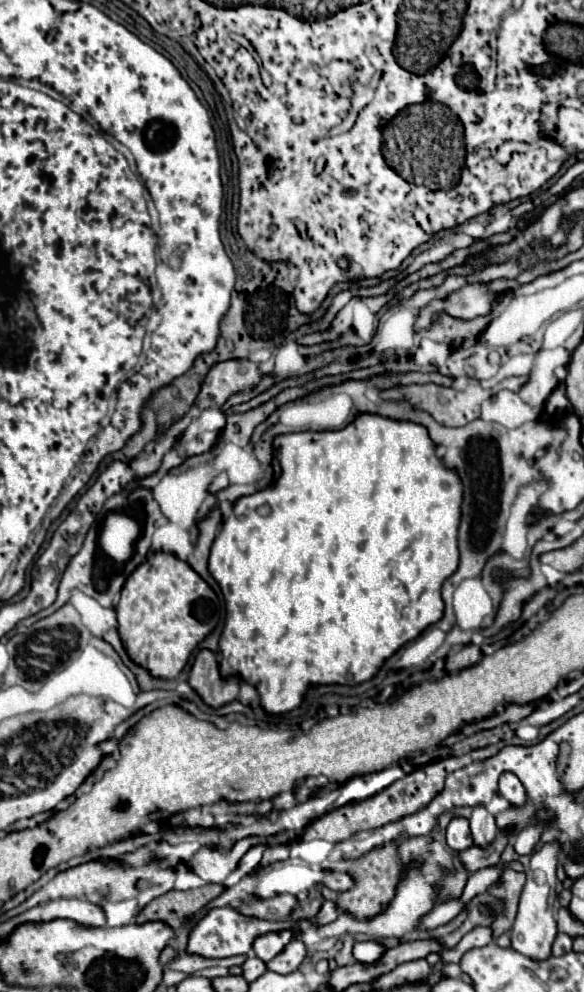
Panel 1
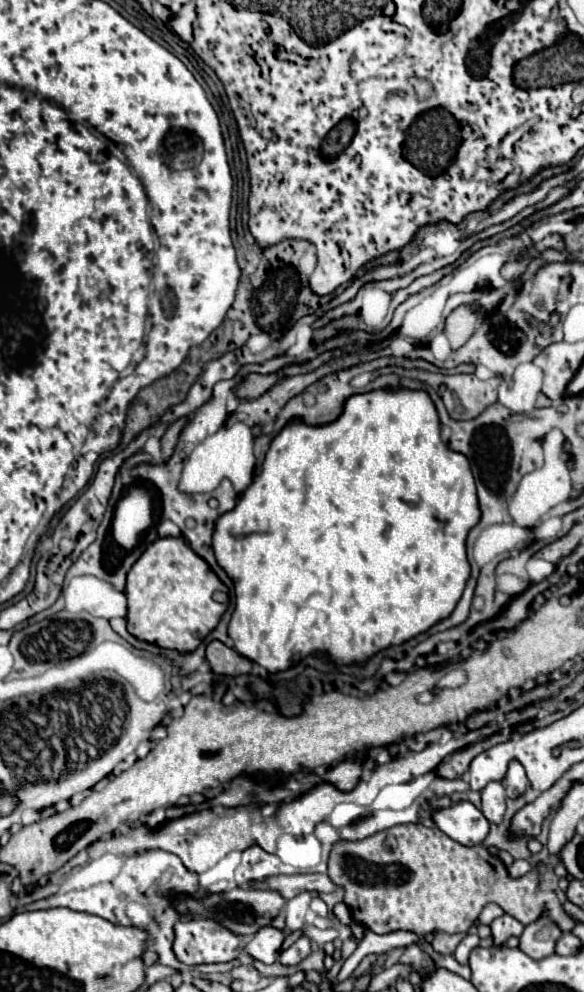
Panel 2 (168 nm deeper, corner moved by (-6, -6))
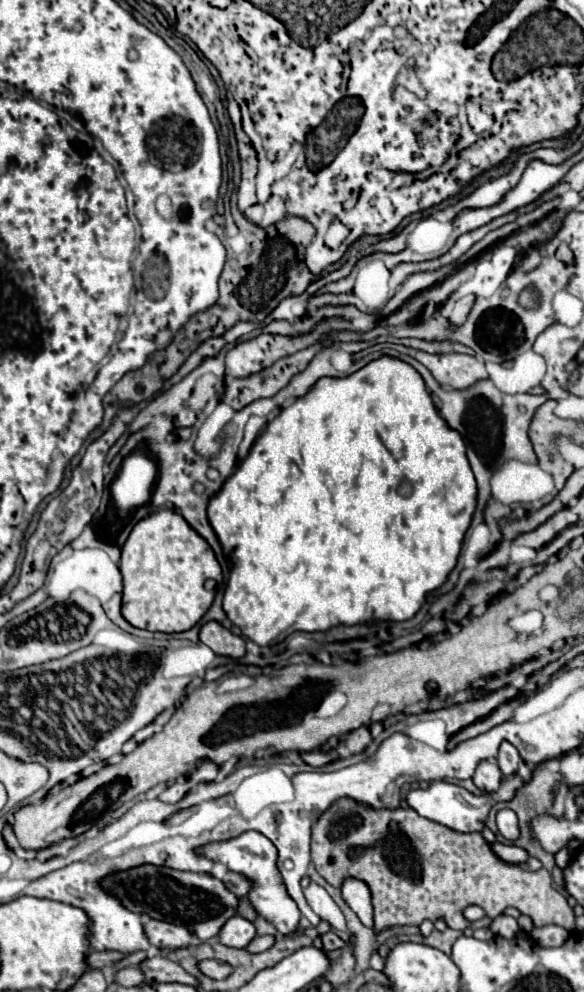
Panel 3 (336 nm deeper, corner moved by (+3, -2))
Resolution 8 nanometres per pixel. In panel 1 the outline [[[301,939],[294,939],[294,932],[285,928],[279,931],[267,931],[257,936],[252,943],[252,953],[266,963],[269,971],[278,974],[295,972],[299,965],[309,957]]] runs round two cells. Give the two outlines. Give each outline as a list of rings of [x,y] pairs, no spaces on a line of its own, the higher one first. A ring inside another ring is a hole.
[[[285,928],[279,931],[267,931],[267,934],[257,936],[252,943],[252,953],[267,963],[283,951],[287,943],[294,939],[294,932]]]
[[[291,939],[282,952],[266,963],[266,968],[269,971],[278,972],[278,974],[295,972],[310,954],[303,944],[301,939]]]

